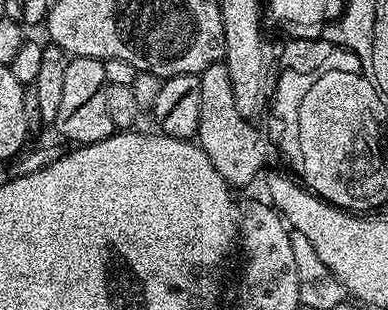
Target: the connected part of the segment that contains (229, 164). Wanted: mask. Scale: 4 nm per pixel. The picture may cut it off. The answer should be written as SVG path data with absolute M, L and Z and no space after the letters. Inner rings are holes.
M223 61L210 64L200 76L202 84L202 112L198 120L196 138L198 145L210 156L210 164L218 168L218 176L229 187L248 186L260 174L260 150L256 147L256 130L245 114L238 112L234 104L234 88L230 84L230 72Z

